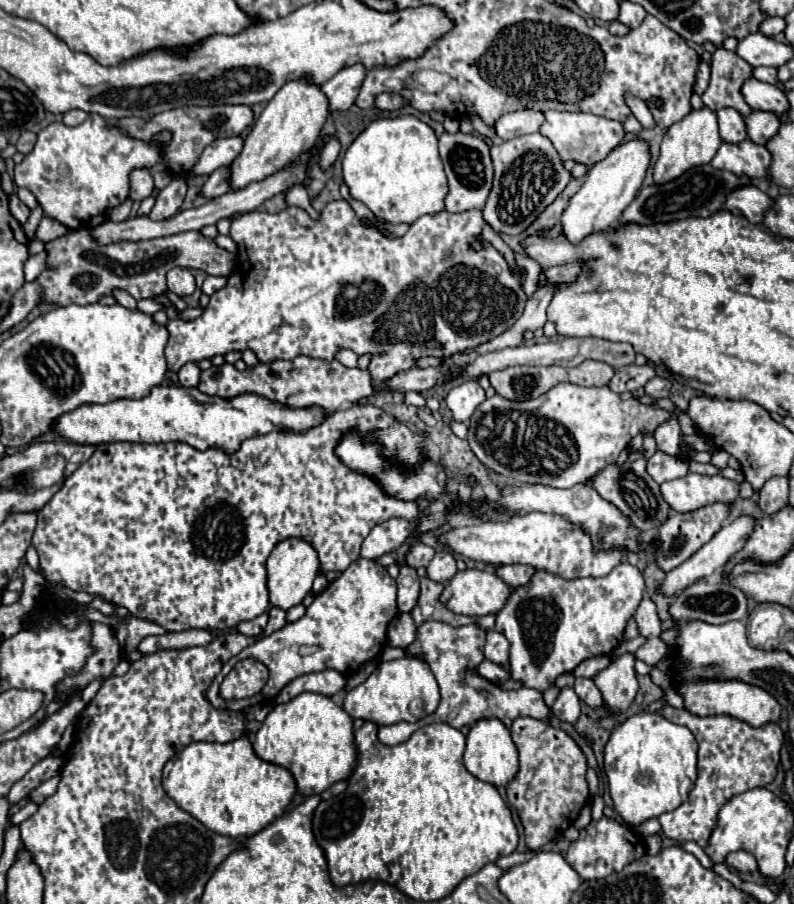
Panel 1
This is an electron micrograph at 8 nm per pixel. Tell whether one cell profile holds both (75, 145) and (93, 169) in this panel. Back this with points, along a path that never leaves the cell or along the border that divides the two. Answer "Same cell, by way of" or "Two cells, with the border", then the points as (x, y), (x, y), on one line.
Same cell, by way of (83, 170)

